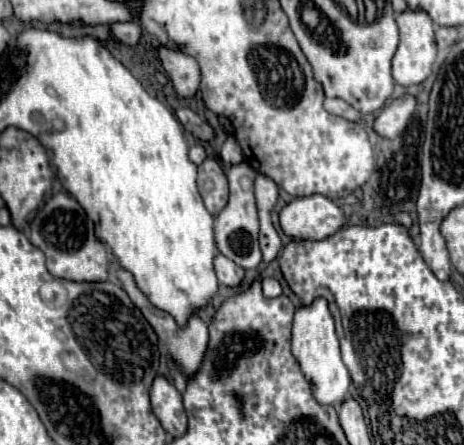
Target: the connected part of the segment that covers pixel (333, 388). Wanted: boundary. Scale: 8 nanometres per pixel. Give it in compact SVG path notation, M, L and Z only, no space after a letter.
M324 297L314 299L310 305L300 305L292 321L292 353L298 359L306 379L312 383L312 391L322 405L340 405L350 387L350 375L340 357L340 345L334 331L334 319Z

